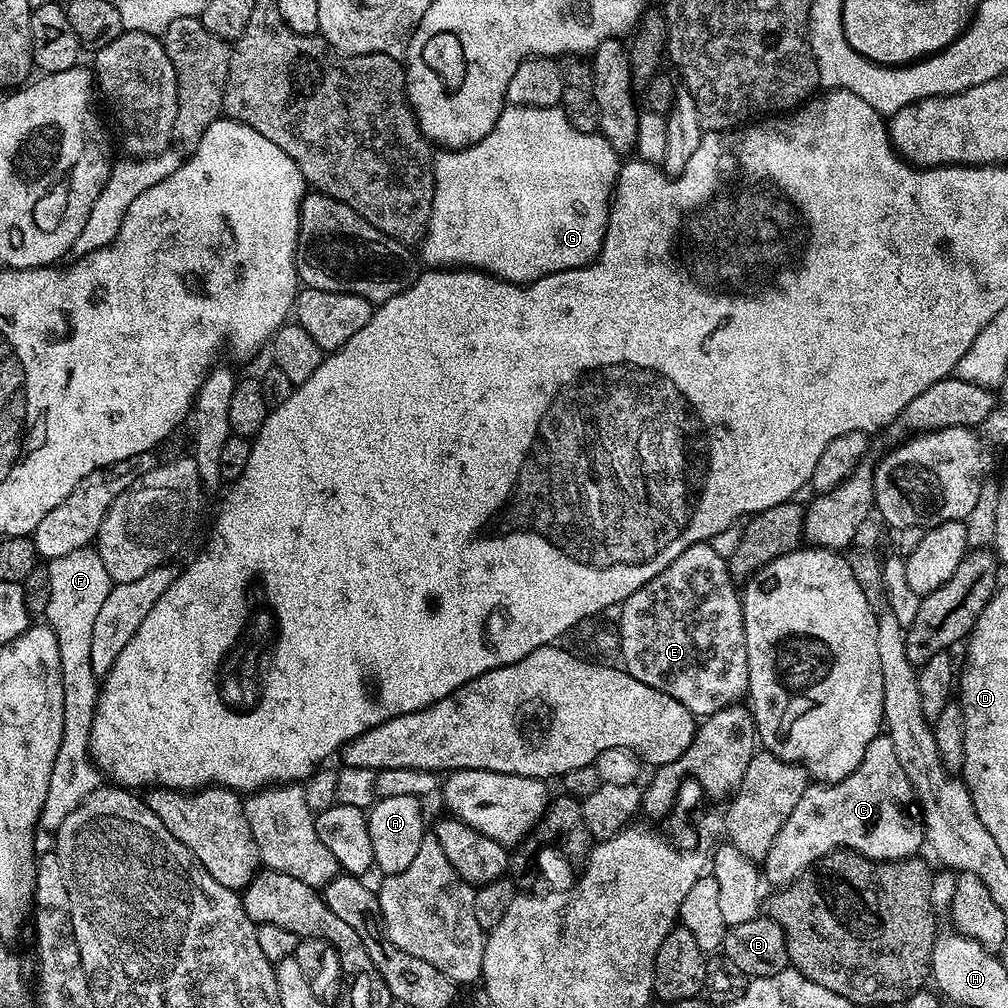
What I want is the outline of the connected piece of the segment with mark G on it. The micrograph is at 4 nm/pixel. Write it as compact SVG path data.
M513 104L505 107L504 113L498 118L498 122L494 122L494 130L490 130L490 134L486 134L486 138L482 138L477 144L471 144L465 148L453 148L451 150L440 150L435 153L432 165L434 166L434 182L436 183L436 193L434 194L434 202L432 203L432 213L428 219L428 230L422 237L422 245L424 244L424 256L422 252L422 260L428 266L447 266L453 270L458 268L471 268L486 272L490 276L497 276L499 280L508 280L512 284L530 284L538 278L546 278L550 274L558 274L562 270L574 270L592 263L597 256L600 255L600 247L604 242L604 235L608 226L608 209L612 207L612 197L616 191L616 178L620 175L621 157L610 146L610 142L605 140L603 136L596 132L583 132L573 126L566 118L563 108L557 106L555 108L531 108L530 106L518 106Z

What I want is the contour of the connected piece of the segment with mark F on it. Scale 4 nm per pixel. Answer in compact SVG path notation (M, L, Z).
M90 546L79 548L70 554L63 555L61 558L49 561L46 567L50 574L50 599L44 620L55 631L55 638L58 639L62 680L72 680L72 676L88 676L88 680L91 680L91 678L95 677L90 662L92 629L100 608L113 588L112 580L102 564L101 556Z

